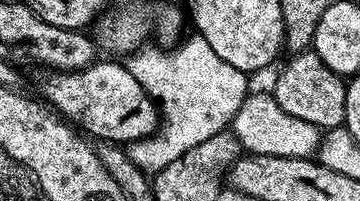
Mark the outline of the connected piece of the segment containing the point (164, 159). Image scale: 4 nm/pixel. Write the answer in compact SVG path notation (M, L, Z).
M196 33L192 34L187 41L182 40L174 49L165 50L157 45L149 46L142 45L128 54L124 64L128 72L155 102L160 117L159 133L128 144L126 153L141 171L156 173L166 169L167 165L173 163L175 159L179 159L189 149L193 149L195 145L226 130L232 124L233 116L239 111L244 99L249 94L249 87L247 87L249 77L246 72L235 69L233 65L223 61L211 49L211 45L207 45L206 39Z

